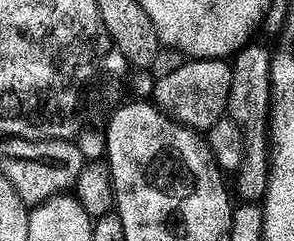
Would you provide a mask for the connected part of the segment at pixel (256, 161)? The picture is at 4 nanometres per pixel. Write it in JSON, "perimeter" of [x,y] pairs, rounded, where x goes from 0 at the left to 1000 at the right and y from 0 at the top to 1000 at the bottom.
{"perimeter":[[[844,183],[813,212],[810,224],[796,228],[793,253],[786,257],[786,349],[779,357],[779,415],[772,419],[772,465],[769,485],[786,490],[806,515],[806,531],[820,531],[827,552],[827,577],[833,581],[833,647],[820,664],[810,705],[796,710],[793,739],[799,739],[799,772],[793,755],[793,788],[803,809],[816,805],[823,834],[840,846],[881,846],[891,842],[901,797],[915,780],[915,730],[922,726],[922,664],[915,651],[915,527],[922,519],[922,237],[925,212],[905,207],[895,191],[867,191],[871,183]]]}

